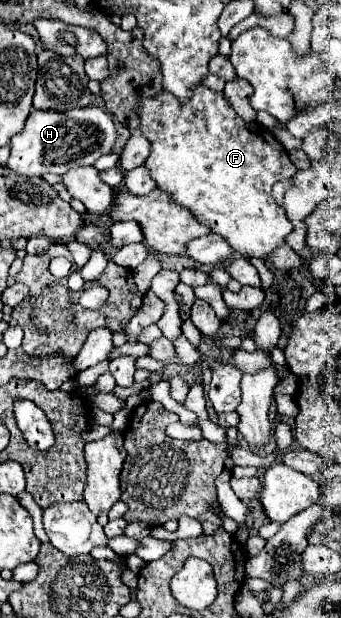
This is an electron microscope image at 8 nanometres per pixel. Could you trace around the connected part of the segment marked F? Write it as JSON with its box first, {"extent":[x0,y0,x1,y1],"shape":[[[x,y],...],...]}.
{"extent":[138,86,296,260],"shape":[[[204,86],[194,90],[194,98],[186,106],[180,106],[170,92],[162,92],[156,98],[142,100],[138,114],[142,118],[140,132],[152,142],[146,166],[150,168],[158,188],[164,188],[176,204],[190,208],[200,222],[208,224],[212,232],[224,236],[230,246],[246,258],[268,260],[276,248],[286,244],[292,224],[284,208],[274,202],[270,188],[276,182],[286,180],[286,176],[294,176],[296,166],[290,162],[288,152],[268,128],[262,124],[258,128],[258,122],[242,124],[242,118],[230,108],[224,94],[212,92]]]}

